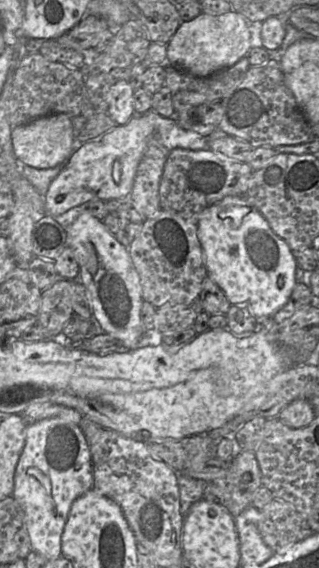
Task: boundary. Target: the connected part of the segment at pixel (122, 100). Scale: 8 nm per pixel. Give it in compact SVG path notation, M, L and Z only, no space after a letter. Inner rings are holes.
M128 81L116 82L107 94L108 115L118 126L123 126L136 115L134 109L134 89Z

